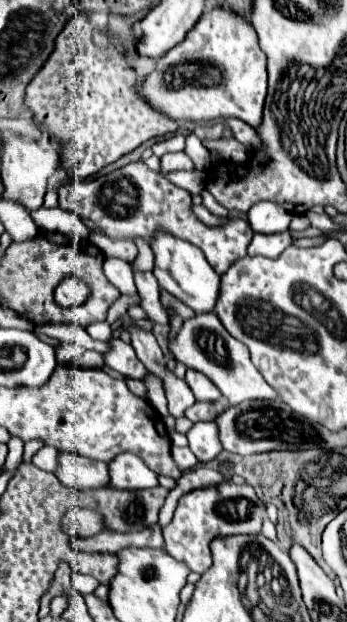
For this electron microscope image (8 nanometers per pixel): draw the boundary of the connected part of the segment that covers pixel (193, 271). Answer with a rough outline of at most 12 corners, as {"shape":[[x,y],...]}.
{"shape":[[158,234],[154,276],[194,312],[214,312],[220,276],[202,250]]}

